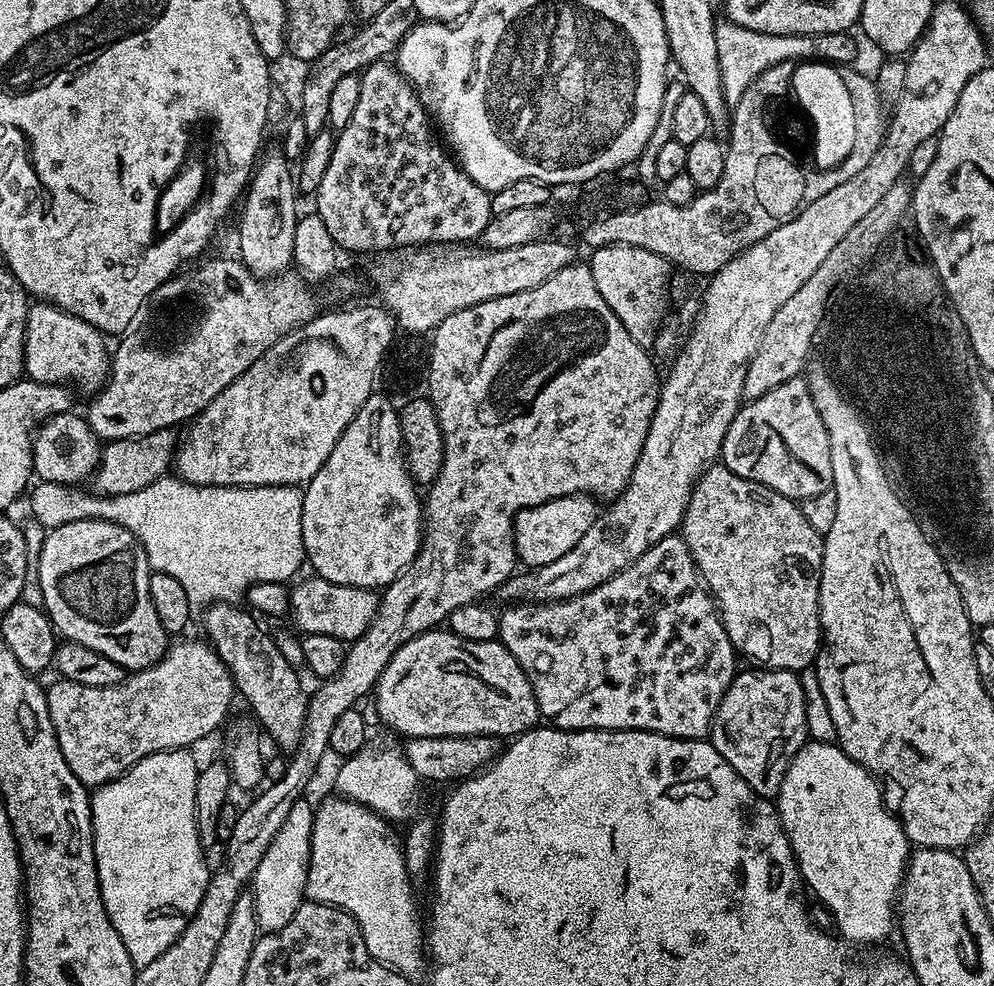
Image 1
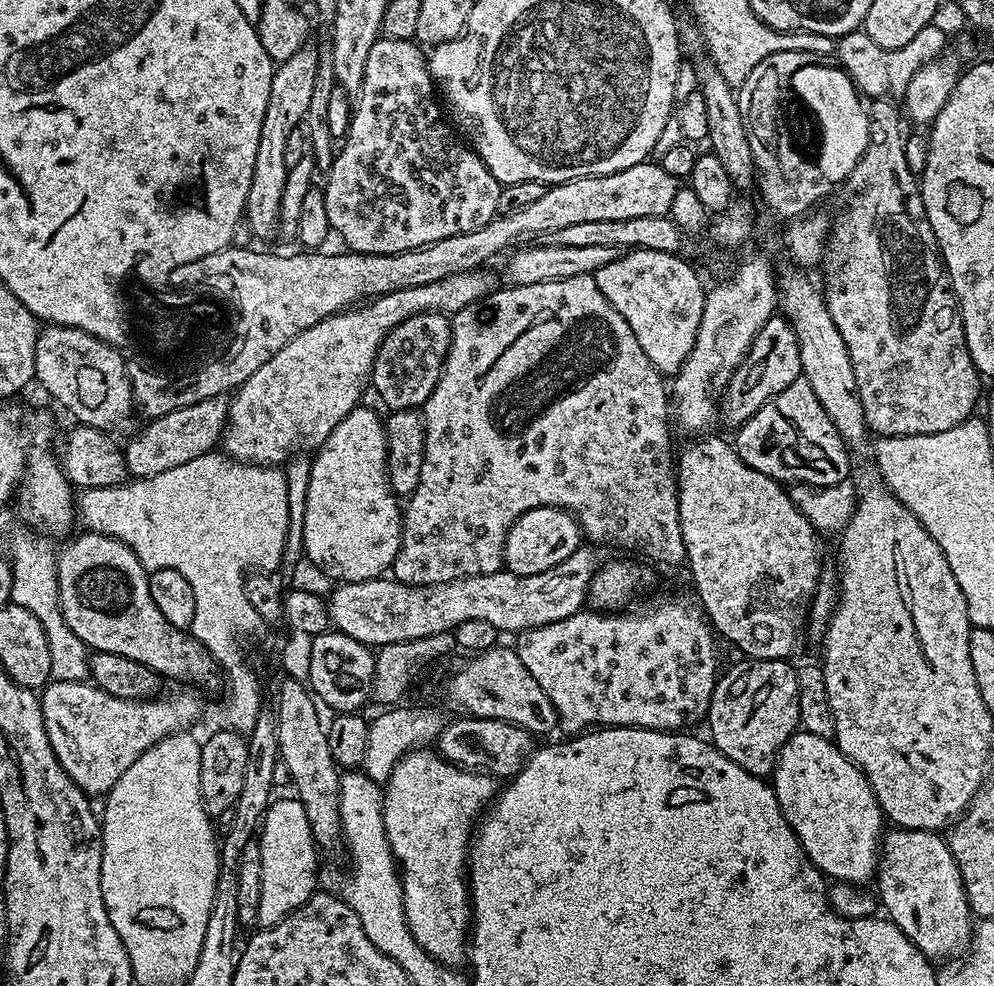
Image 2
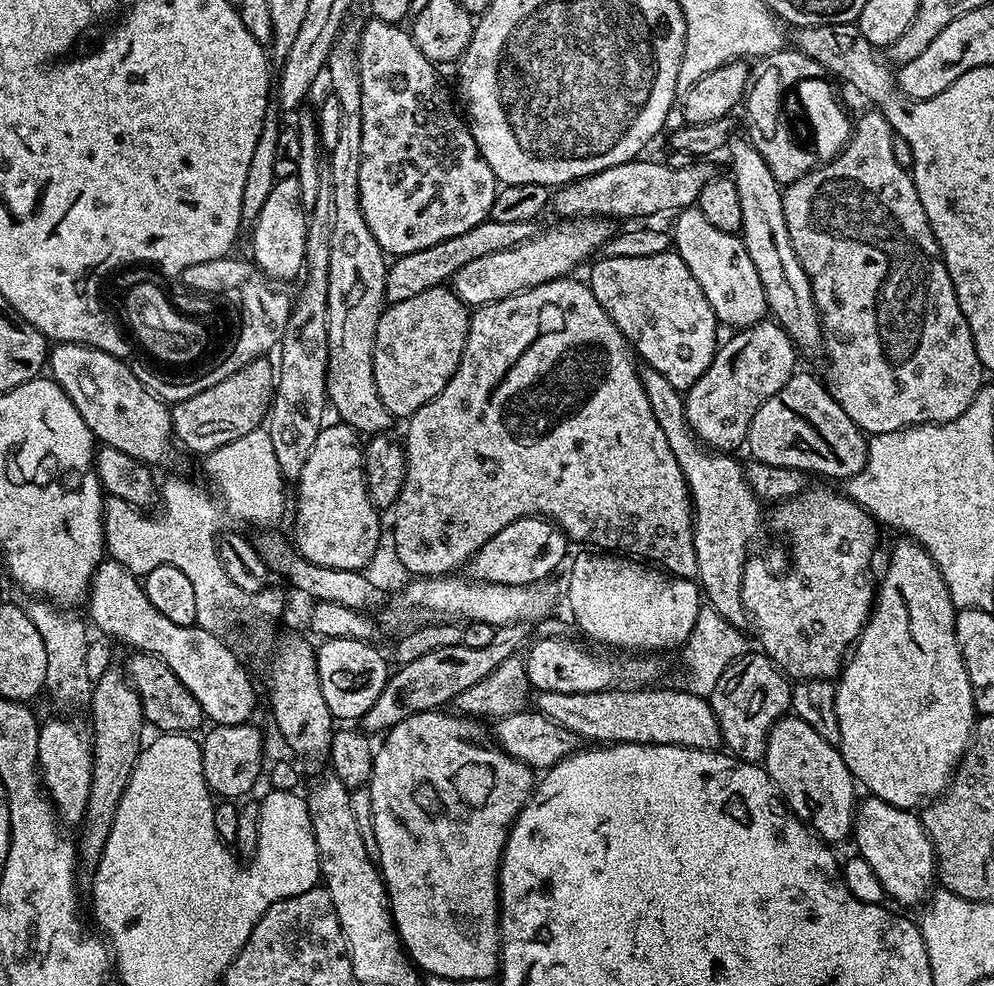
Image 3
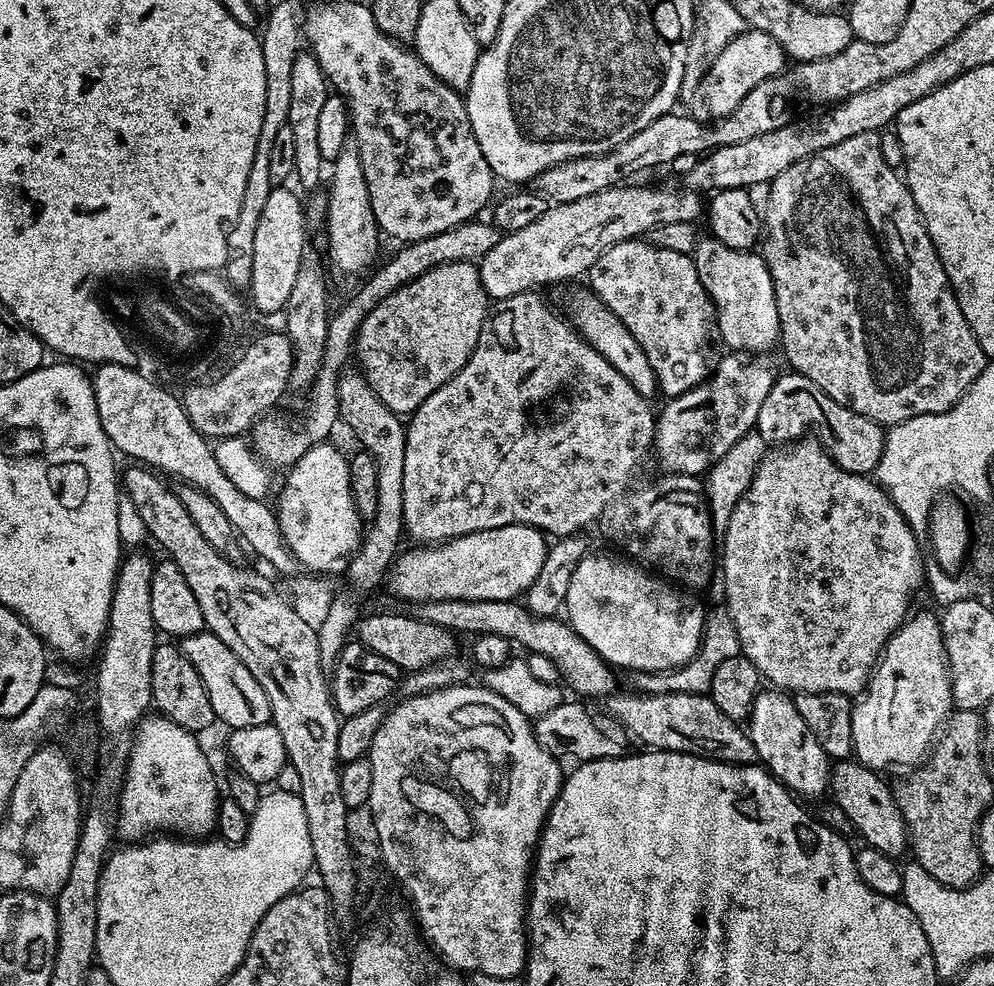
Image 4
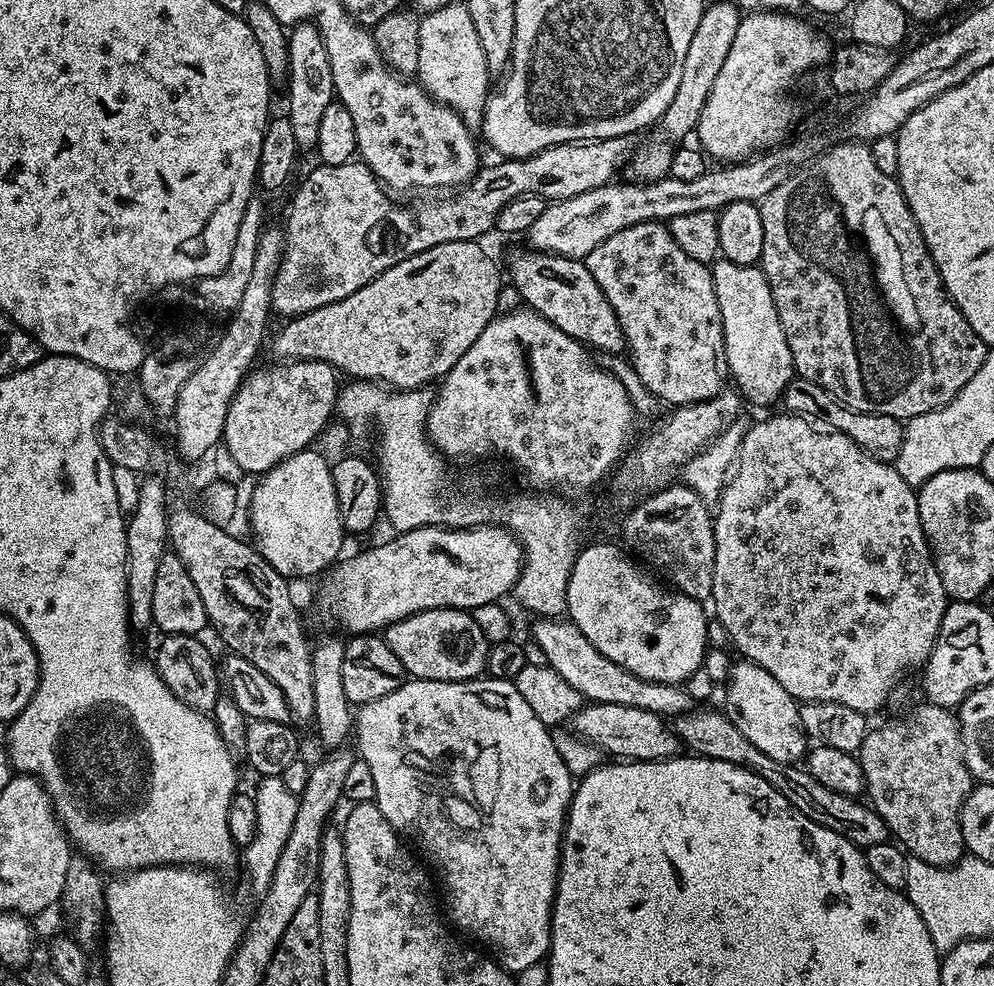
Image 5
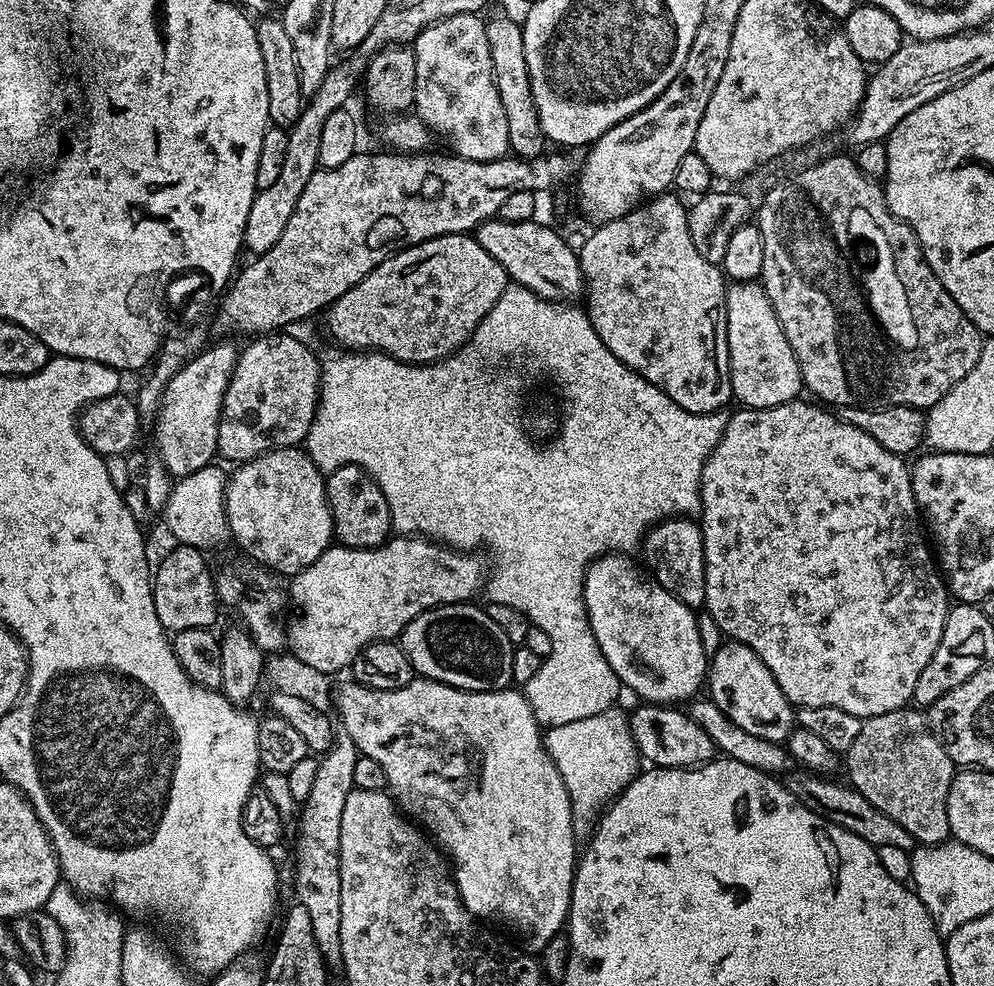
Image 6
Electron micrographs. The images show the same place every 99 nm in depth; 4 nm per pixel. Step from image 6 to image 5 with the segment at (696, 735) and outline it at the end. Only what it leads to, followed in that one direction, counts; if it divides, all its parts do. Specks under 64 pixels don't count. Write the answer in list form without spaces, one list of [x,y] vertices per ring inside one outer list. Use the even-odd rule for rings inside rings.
[[[585,703],[584,707],[572,717],[571,731],[587,744],[600,749],[601,753],[612,758],[631,758],[638,760],[667,760],[681,751],[682,745],[673,729],[666,725],[665,717],[650,710],[638,710],[634,706],[617,704]]]

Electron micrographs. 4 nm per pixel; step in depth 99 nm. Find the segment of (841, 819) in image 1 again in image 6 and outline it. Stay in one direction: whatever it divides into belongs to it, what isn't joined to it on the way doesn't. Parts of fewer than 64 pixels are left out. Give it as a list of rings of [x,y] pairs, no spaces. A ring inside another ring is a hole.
[[[728,640],[721,643],[720,649],[714,653],[708,662],[706,677],[706,692],[715,704],[720,707],[746,734],[754,734],[758,738],[787,741],[794,727],[794,706],[782,694],[774,674],[750,650],[750,646],[740,644],[737,640]]]

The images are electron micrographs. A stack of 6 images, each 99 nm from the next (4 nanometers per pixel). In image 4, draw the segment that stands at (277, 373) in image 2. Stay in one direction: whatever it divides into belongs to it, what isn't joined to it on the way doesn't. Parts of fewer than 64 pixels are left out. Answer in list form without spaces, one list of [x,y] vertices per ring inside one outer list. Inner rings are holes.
[[[617,186],[615,188],[607,188],[598,194],[590,194],[590,198],[578,198],[578,202],[566,202],[565,204],[552,204],[546,210],[546,214],[542,214],[542,218],[538,218],[538,222],[533,222],[531,226],[525,226],[522,230],[514,230],[507,234],[501,235],[498,246],[494,246],[494,250],[490,250],[490,254],[483,256],[478,261],[480,269],[480,281],[486,290],[489,301],[499,302],[510,298],[514,294],[522,294],[523,292],[531,292],[539,289],[539,284],[560,284],[563,280],[572,280],[575,276],[583,277],[590,270],[590,266],[594,266],[594,262],[606,250],[610,250],[610,246],[618,246],[618,242],[626,242],[627,240],[635,240],[643,237],[654,226],[662,226],[662,222],[696,222],[701,219],[702,213],[705,211],[706,204],[702,199],[701,193],[690,192],[683,187],[677,188],[628,188],[632,186]]]

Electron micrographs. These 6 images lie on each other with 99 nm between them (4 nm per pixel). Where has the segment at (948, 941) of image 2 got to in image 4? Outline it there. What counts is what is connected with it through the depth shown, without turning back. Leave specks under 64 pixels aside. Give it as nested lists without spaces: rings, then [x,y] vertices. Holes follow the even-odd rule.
[[[855,758],[838,760],[830,768],[830,796],[836,799],[833,800],[835,807],[846,814],[855,835],[860,835],[867,847],[882,850],[882,854],[887,856],[900,858],[910,844],[908,827],[896,805],[895,791],[884,778],[881,773],[872,771]]]

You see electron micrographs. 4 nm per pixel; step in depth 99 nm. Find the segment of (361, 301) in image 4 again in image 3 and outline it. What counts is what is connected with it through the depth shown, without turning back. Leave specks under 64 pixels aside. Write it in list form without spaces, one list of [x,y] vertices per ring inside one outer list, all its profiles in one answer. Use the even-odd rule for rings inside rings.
[[[489,218],[474,226],[474,230],[466,230],[466,234],[426,246],[426,250],[397,256],[388,266],[384,299],[388,304],[397,304],[406,302],[406,298],[414,298],[414,294],[422,294],[422,290],[439,288],[451,281],[456,272],[466,266],[466,262],[474,262],[474,258],[483,258],[486,254],[498,254],[498,250],[510,250],[536,235],[537,231],[537,225],[533,222],[494,222]]]

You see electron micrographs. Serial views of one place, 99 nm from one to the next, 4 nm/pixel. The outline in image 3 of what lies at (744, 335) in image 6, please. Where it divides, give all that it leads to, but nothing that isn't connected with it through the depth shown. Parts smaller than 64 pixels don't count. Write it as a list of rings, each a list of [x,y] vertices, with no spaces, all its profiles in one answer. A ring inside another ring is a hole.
[[[695,206],[681,208],[674,220],[676,225],[670,228],[674,250],[682,262],[686,262],[690,274],[694,274],[694,282],[702,286],[702,294],[706,294],[706,302],[710,302],[717,321],[721,325],[729,324],[729,329],[739,330],[765,319],[769,311],[766,294],[741,237],[734,232],[718,230],[718,226],[713,226],[706,214]]]

